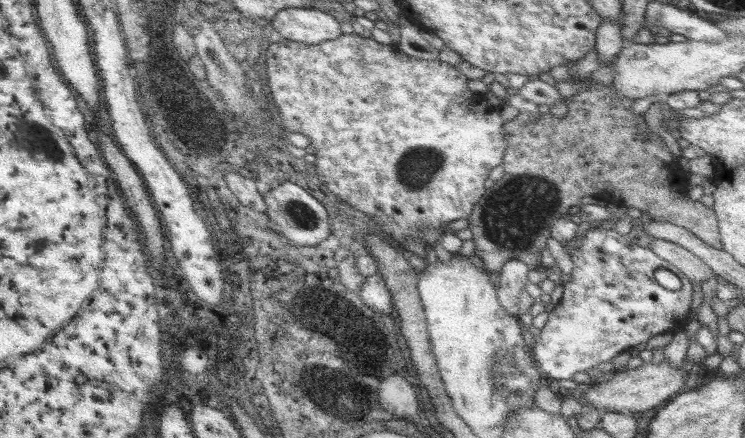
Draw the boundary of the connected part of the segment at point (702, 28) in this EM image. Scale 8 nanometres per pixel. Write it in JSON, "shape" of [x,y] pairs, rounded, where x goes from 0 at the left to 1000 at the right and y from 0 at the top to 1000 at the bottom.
{"shape":[[[874,2],[866,34],[867,59],[881,57],[895,64],[902,78],[913,78],[925,91],[964,100],[979,84],[976,73],[948,48],[934,30],[918,25],[897,7]]]}

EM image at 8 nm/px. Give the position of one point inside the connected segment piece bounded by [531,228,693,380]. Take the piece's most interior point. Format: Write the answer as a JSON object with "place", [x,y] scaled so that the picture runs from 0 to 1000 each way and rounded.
{"place":[821,689]}

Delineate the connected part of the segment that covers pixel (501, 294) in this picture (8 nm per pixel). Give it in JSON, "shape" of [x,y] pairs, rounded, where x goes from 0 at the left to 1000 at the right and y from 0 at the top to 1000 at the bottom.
{"shape":[[[683,594],[668,621],[667,683],[686,719],[695,712],[695,680],[705,664],[711,607],[697,594]]]}

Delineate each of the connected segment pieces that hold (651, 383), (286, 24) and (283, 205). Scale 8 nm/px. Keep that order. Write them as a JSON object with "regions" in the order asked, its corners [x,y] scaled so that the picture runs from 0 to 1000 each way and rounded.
{"regions":[[[[891,822],[886,833],[877,826],[864,826],[856,840],[842,847],[831,845],[808,861],[799,877],[784,895],[783,916],[797,927],[797,932],[811,932],[815,941],[830,941],[850,945],[852,941],[867,941],[879,927],[885,932],[885,922],[895,918],[910,902],[913,886],[918,881],[918,858],[921,849],[913,842],[901,838],[895,822]]],[[[374,21],[370,37],[361,48],[365,53],[362,66],[372,68],[381,89],[412,103],[421,103],[430,96],[448,91],[459,78],[456,53],[448,43],[447,37],[428,25],[427,21]]],[[[383,413],[373,429],[365,429],[357,447],[356,489],[370,530],[387,543],[395,562],[427,562],[443,539],[443,507],[438,475],[413,438],[413,416]]]]}

